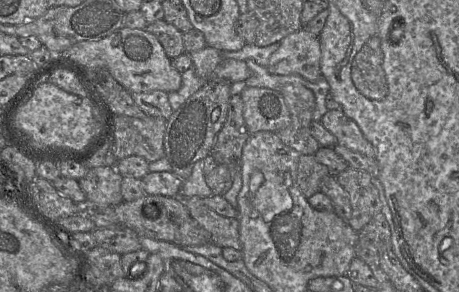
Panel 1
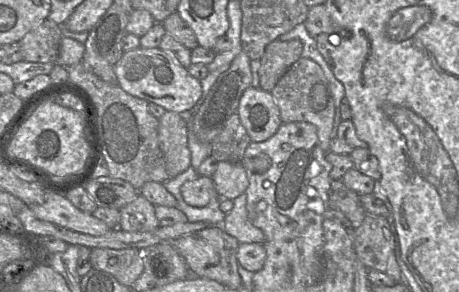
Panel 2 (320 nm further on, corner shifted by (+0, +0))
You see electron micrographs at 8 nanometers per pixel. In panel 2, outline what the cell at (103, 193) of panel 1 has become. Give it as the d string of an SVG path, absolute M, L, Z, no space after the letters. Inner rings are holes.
M143 195L122 207L120 229L127 232L148 232L160 226L155 215L155 206Z

